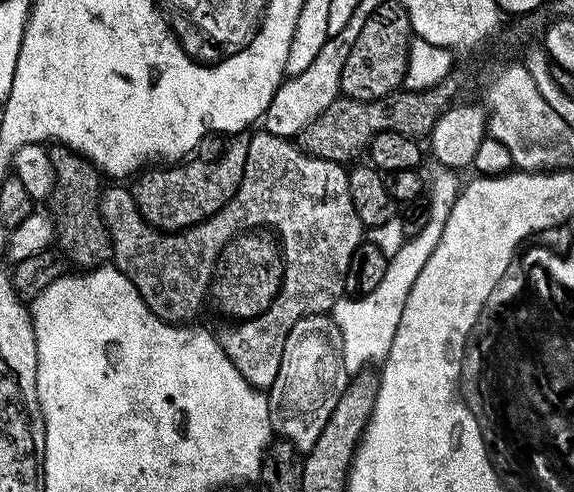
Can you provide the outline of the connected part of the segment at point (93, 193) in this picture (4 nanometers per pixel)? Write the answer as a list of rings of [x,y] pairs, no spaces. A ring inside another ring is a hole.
[[[52,144],[49,152],[55,172],[55,182],[49,196],[49,216],[54,222],[58,248],[65,252],[68,262],[79,265],[77,267],[80,270],[90,271],[106,266],[114,258],[114,249],[105,219],[101,219],[99,210],[100,170],[96,169],[92,161],[67,145]]]

